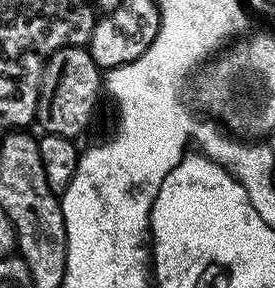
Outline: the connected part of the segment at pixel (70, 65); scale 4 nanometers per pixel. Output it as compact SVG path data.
M61 47L45 62L41 74L41 92L37 98L36 122L47 135L76 140L89 127L97 98L103 95L103 71L85 47Z

